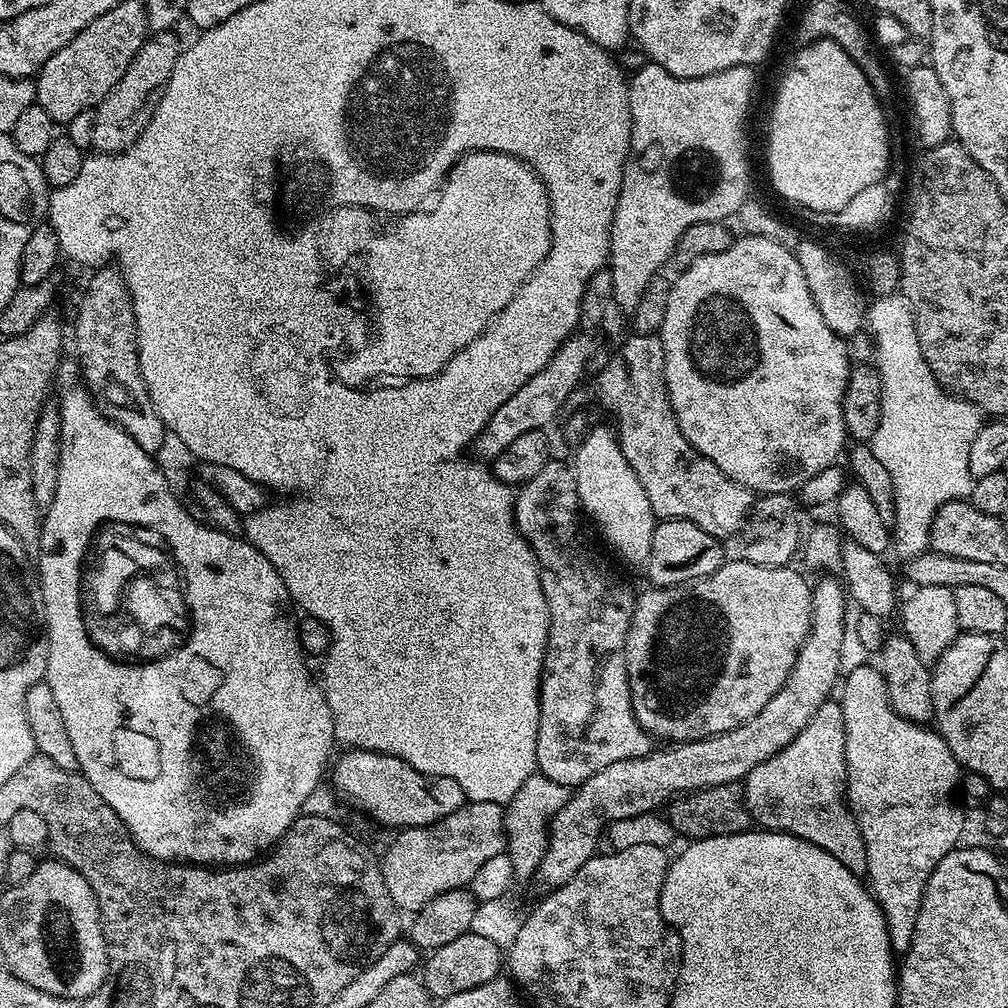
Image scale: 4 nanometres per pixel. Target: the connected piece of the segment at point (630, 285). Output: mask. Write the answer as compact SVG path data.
M651 62L645 63L645 68L637 70L628 80L628 101L630 102L630 114L632 115L632 133L630 134L630 146L628 147L628 158L624 161L624 177L618 194L618 202L612 219L612 237L608 247L610 257L610 269L613 276L613 298L615 307L626 314L632 314L642 298L643 291L649 285L650 280L656 276L664 267L663 264L673 259L676 251L678 238L694 222L714 222L715 220L727 221L728 216L735 217L740 207L750 197L748 187L752 184L752 176L748 173L748 107L752 104L752 91L756 88L755 67L743 64L727 68L721 72L715 72L702 78L678 78L670 74L662 66Z

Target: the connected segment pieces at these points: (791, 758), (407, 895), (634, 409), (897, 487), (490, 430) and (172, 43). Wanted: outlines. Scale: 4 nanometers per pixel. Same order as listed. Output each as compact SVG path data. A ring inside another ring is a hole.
M829 698L793 740L742 780L742 799L761 829L802 838L834 854L846 870L863 877L868 870L866 842L848 807L844 711Z
M468 802L450 814L441 816L433 824L421 828L405 828L393 836L396 837L393 838L392 845L385 850L384 856L382 852L380 869L386 882L386 890L390 890L390 898L394 898L396 907L405 913L415 914L422 906L426 906L426 902L438 898L438 894L446 894L446 890L471 885L474 874L478 873L490 858L505 851L504 808L490 802Z
M659 335L630 336L596 376L596 396L600 399L601 406L616 419L614 431L622 454L626 454L630 468L634 470L634 474L638 474L638 482L642 482L642 490L646 490L646 498L650 498L650 506L660 520L694 522L694 526L702 526L706 534L718 537L721 542L727 541L727 536L732 536L739 528L745 527L754 503L754 493L722 474L722 470L718 470L718 466L714 466L710 458L694 450L694 446L690 446L690 442L682 434L666 390L664 351Z
M880 294L875 299L866 308L866 328L872 331L872 340L876 343L874 367L882 378L882 418L878 421L878 431L870 446L874 450L874 458L886 466L894 482L896 522L891 547L894 552L896 548L897 554L903 558L911 558L929 551L928 539L937 510L946 502L965 499L971 493L974 481L968 459L970 446L982 423L982 413L975 404L945 390L936 380L922 354L914 314L903 295Z
M588 334L569 336L545 368L538 370L538 374L531 376L509 400L494 410L484 431L479 432L470 445L471 451L476 451L475 455L481 461L491 462L499 458L521 434L526 434L526 430L544 430L549 427L547 424L563 410L564 403L579 386L580 379L584 376L584 367L596 352L596 344L591 338L593 337Z
M169 30L149 35L136 57L130 62L126 74L122 74L116 88L96 105L92 148L97 153L124 152L143 134L144 127L148 125L148 119L152 116L153 105L150 101L167 84L182 51L182 44L176 41L176 34L175 31Z

